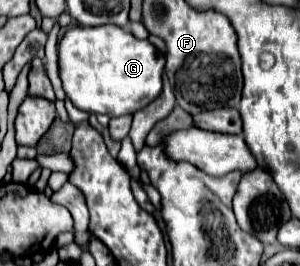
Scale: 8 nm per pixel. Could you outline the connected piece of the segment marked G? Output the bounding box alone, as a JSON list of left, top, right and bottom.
[58,24,166,116]

